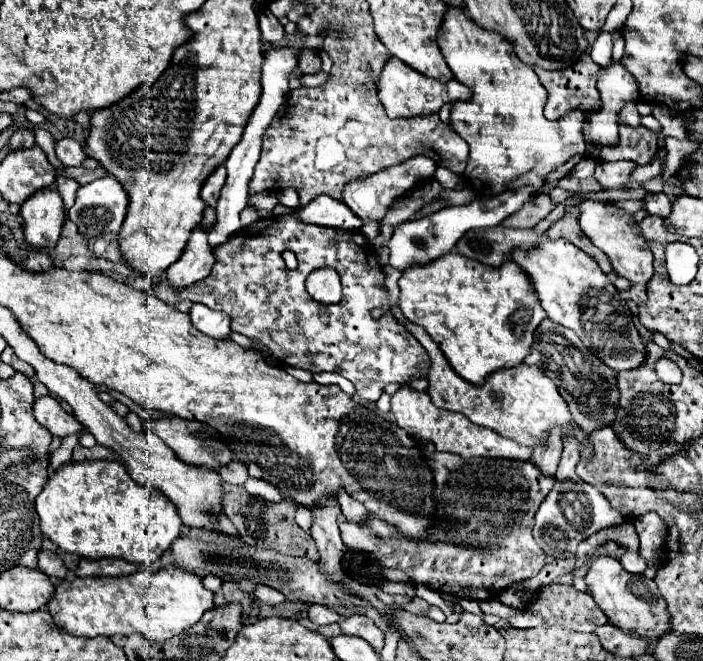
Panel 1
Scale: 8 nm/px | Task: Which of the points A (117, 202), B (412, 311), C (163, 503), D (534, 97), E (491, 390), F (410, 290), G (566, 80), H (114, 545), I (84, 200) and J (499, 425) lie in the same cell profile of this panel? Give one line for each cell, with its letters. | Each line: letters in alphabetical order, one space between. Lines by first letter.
A I
B F
C H
D
E J
G

